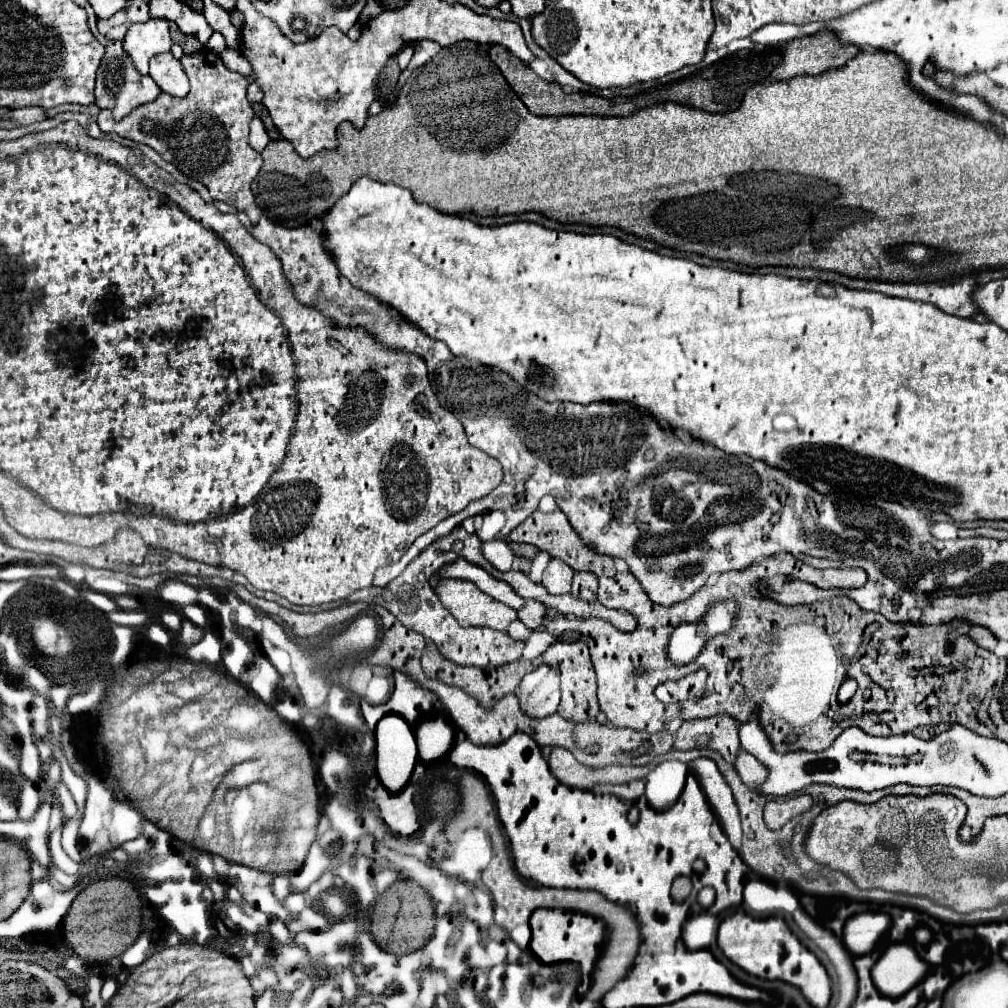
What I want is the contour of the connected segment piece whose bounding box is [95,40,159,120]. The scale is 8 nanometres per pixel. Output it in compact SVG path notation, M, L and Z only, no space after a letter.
M109 40L105 46L105 56L101 60L101 66L97 70L97 84L95 84L95 98L99 108L109 108L115 116L115 120L121 120L127 116L133 108L155 100L157 94L157 84L151 76L141 76L135 68L135 64L129 60L123 42L121 40Z

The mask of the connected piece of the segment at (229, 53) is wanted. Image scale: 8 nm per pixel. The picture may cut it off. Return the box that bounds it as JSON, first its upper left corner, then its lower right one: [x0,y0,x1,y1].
[221,48,251,74]

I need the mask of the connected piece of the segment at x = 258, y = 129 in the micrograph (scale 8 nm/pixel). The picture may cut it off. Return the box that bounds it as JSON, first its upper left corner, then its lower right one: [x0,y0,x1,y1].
[249,116,269,150]

